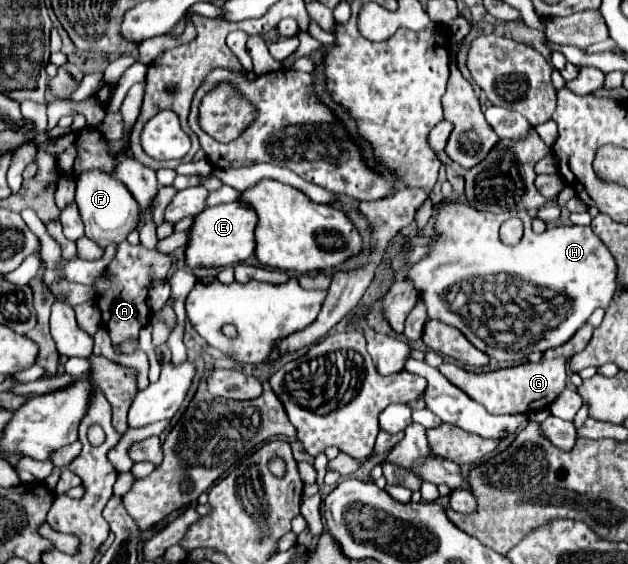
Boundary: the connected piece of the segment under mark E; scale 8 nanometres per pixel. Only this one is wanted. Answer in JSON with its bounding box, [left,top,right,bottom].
[185,203,257,267]

